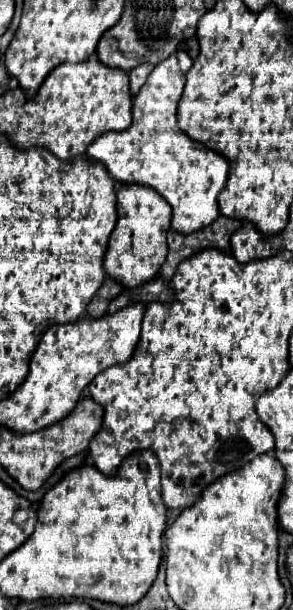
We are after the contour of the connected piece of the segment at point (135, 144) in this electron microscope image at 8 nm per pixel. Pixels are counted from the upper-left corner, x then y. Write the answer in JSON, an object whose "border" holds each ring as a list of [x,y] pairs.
{"border":[[[183,48],[159,62],[135,96],[133,124],[123,132],[101,134],[87,148],[87,156],[103,162],[115,180],[155,188],[171,204],[171,228],[181,234],[201,230],[219,218],[217,196],[229,178],[229,162],[209,148],[199,148],[199,142],[191,140],[177,126],[177,104],[191,64],[193,60]]]}

